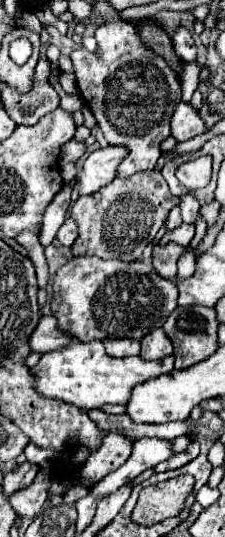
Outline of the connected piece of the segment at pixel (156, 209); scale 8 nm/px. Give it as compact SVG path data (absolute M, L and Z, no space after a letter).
M156 169L148 173L136 173L128 179L114 179L92 197L78 197L78 201L72 205L70 217L78 225L78 237L70 249L74 257L96 255L100 259L136 261L144 247L154 241L170 209L178 203L180 199L170 193L168 183Z

